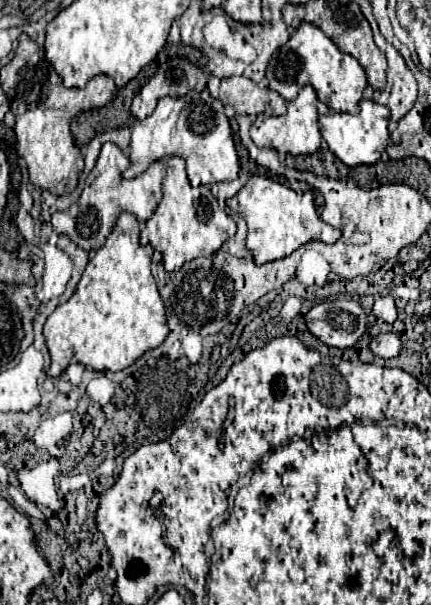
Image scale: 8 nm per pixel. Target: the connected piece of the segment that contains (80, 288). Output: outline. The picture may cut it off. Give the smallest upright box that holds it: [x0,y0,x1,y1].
[43,213,169,377]

